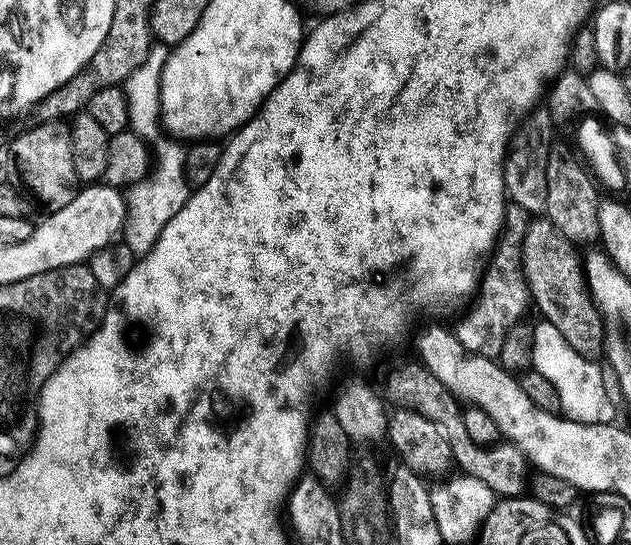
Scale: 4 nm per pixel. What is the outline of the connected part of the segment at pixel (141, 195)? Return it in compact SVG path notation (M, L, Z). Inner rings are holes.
M153 44L147 59L135 69L124 83L125 94L129 99L129 129L138 133L147 145L161 158L156 158L152 173L144 180L128 186L128 218L125 221L123 243L131 247L134 258L145 257L147 251L155 247L163 227L175 219L175 215L187 203L191 186L185 174L186 146L176 136L170 135L161 117L161 76L169 58L170 46Z

